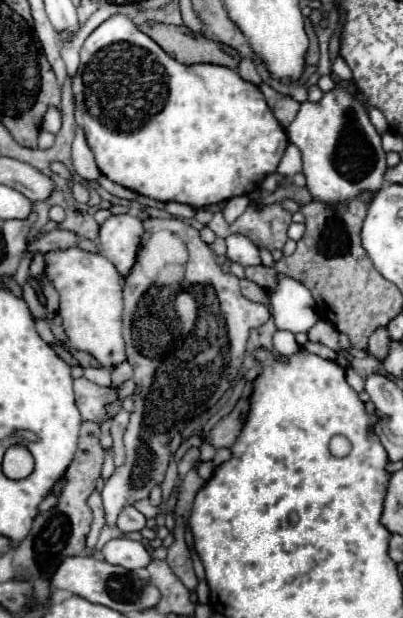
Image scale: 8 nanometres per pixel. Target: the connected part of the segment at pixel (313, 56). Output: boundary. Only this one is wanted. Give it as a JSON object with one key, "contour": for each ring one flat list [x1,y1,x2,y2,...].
{"contour":[[310,25,310,49,306,53,306,65,316,65,318,63,318,39,312,33,312,25]]}

